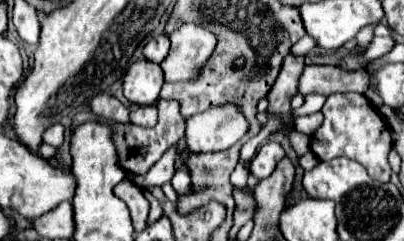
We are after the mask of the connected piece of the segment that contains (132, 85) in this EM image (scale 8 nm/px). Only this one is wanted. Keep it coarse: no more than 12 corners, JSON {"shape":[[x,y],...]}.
{"shape":[[136,60],[124,74],[124,96],[154,104],[164,84],[162,68]]}

